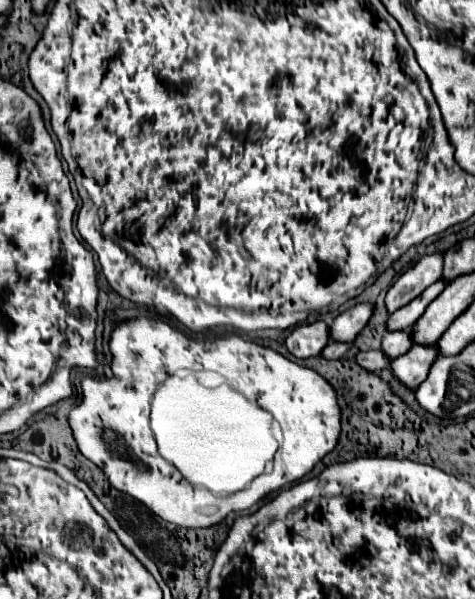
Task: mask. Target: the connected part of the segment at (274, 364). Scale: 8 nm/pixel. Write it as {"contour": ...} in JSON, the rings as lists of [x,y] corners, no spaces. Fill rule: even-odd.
{"contour":[[[136,318],[114,328],[110,350],[112,376],[86,376],[82,386],[84,400],[70,412],[68,422],[80,452],[104,470],[110,484],[146,504],[162,520],[186,528],[218,524],[230,512],[248,510],[266,494],[300,480],[338,444],[340,408],[334,388],[320,374],[314,374],[314,370],[298,366],[278,352],[248,342],[237,334],[193,340],[162,320]],[[170,376],[194,376],[200,386],[210,390],[228,384],[254,406],[268,410],[278,420],[284,436],[274,458],[274,470],[260,474],[248,488],[228,496],[214,496],[206,488],[196,488],[186,482],[158,454],[152,432],[152,402]]]}

